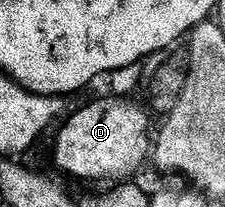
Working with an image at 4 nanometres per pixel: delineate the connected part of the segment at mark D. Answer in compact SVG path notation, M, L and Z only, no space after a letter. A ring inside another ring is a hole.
M103 97L90 103L65 118L66 126L54 141L55 163L68 176L82 181L106 183L106 173L126 173L133 178L142 169L142 153L148 153L146 142L152 138L151 114L145 108L142 110L134 99L126 97Z

